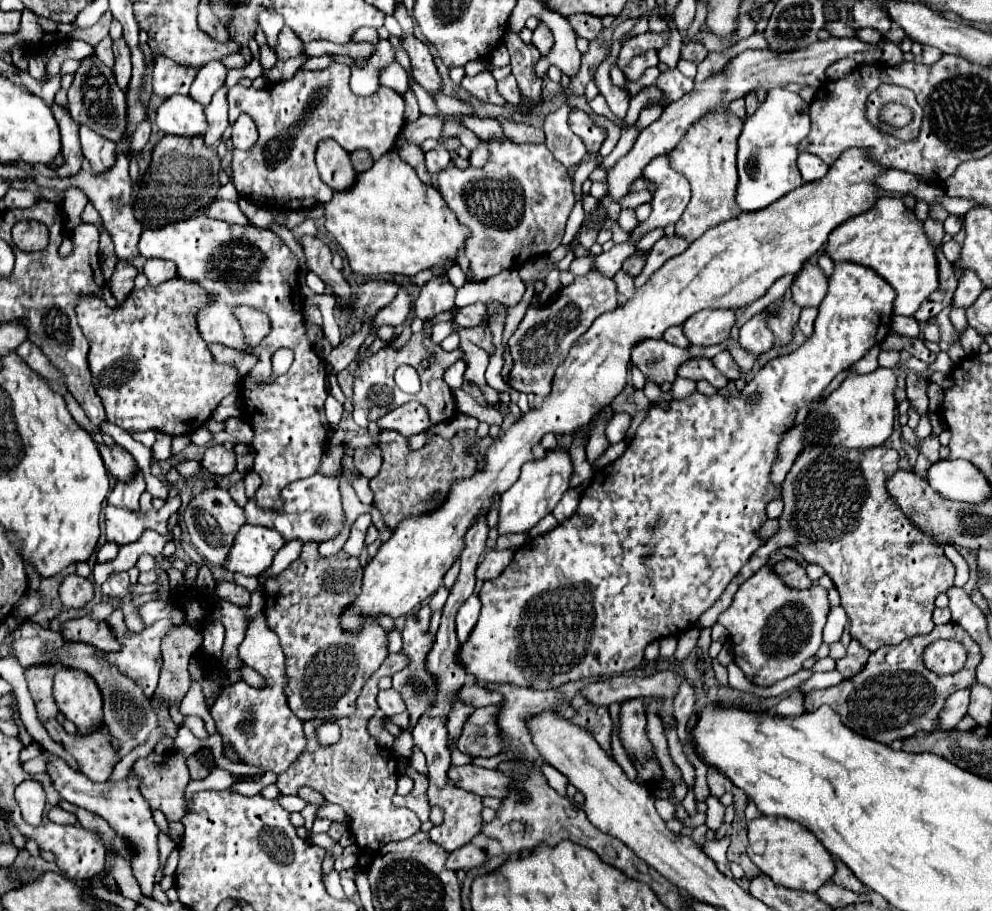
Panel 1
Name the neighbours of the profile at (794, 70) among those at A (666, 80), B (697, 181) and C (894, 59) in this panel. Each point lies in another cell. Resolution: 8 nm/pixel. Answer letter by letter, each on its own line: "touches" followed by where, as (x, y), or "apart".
A: touches (681, 97)
B: touches (694, 122)
C: touches (881, 52)

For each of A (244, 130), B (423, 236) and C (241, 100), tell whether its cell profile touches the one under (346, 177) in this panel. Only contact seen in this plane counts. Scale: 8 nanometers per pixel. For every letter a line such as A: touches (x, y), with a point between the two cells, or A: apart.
A: apart
B: touches (351, 187)
C: touches (315, 161)

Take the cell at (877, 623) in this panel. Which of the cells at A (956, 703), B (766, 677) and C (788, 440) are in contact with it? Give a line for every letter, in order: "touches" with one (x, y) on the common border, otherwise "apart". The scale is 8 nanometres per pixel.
A: apart
B: touches (737, 590)
C: touches (791, 465)

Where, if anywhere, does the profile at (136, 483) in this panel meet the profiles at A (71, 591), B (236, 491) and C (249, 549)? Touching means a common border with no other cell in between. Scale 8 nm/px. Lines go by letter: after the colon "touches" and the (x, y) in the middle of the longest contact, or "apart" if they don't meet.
A: apart
B: apart
C: apart

